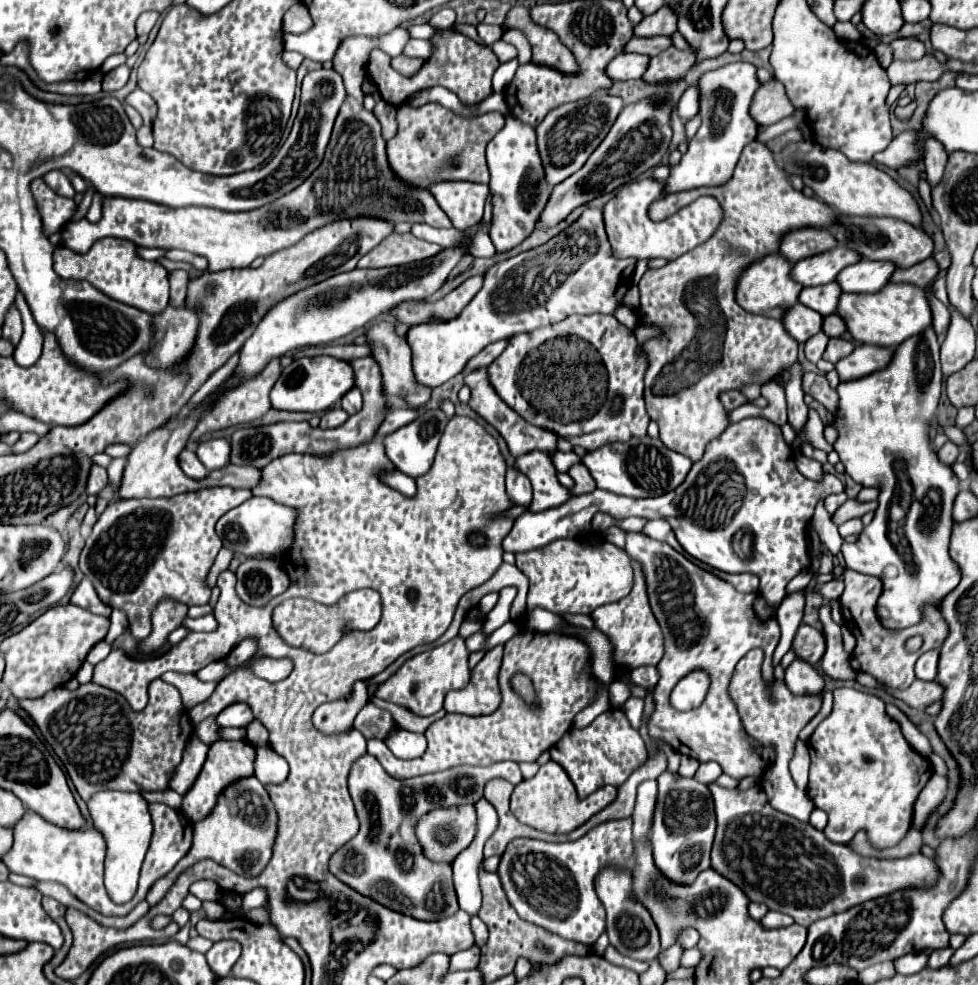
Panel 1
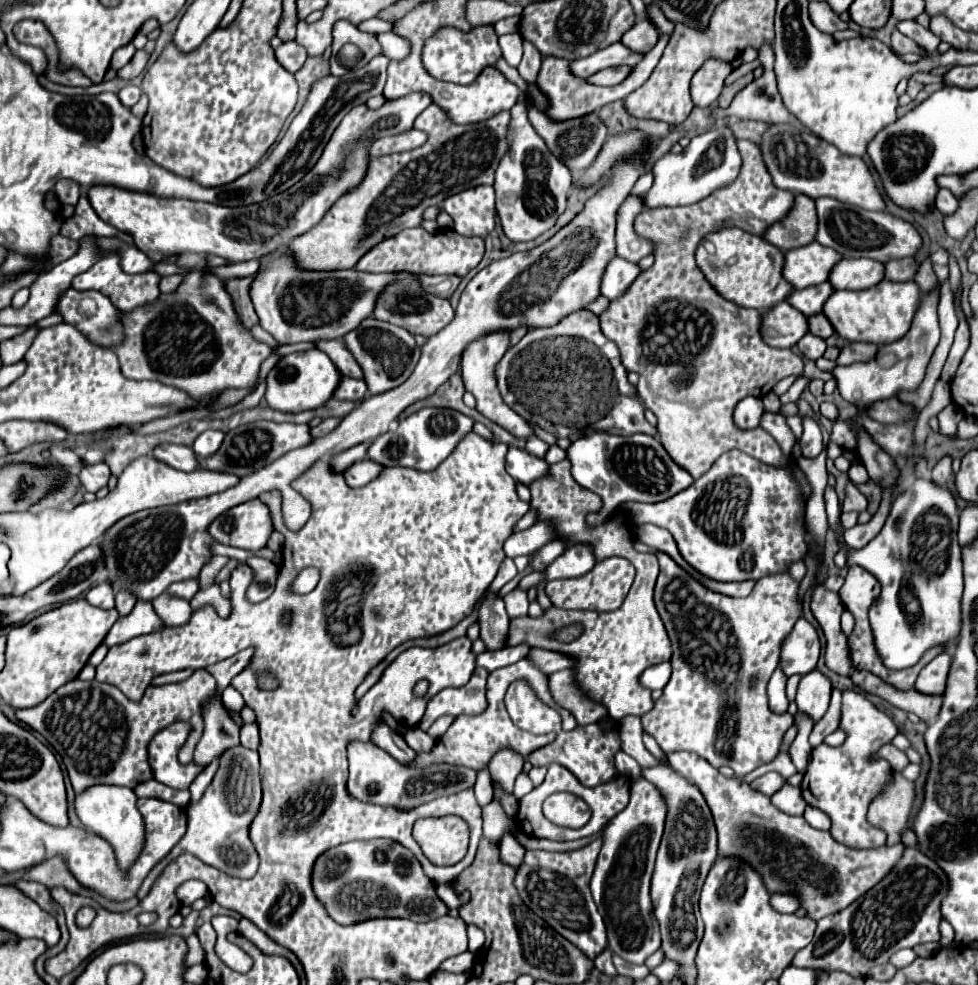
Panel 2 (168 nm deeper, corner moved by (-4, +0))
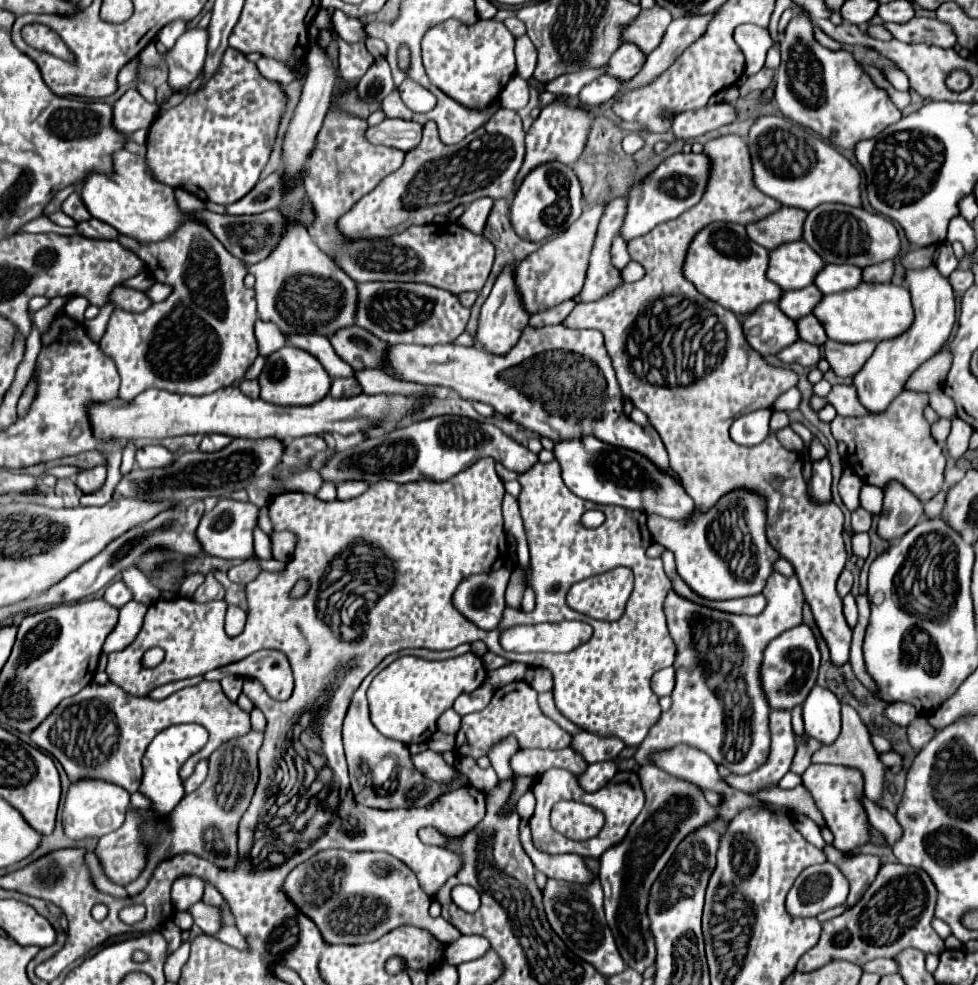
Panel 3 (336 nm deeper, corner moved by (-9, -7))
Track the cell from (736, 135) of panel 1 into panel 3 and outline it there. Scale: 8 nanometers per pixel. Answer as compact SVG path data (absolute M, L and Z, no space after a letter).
M680 152L680 154L666 158L662 164L658 164L656 170L652 170L642 180L642 184L640 182L634 184L630 192L626 194L628 206L626 206L626 216L624 216L624 222L618 234L626 242L630 242L632 238L648 234L656 224L678 218L682 212L686 212L688 208L700 202L706 190L708 174L710 174L710 160L704 154L694 154L694 152L682 154Z

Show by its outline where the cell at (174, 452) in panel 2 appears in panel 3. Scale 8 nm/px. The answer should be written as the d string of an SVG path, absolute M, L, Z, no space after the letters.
M144 446L136 452L138 468L162 468L174 460L174 454L164 446Z

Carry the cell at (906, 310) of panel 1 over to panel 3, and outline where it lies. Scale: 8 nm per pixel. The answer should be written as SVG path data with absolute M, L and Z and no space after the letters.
M862 282L856 290L852 288L850 292L822 296L822 300L814 306L812 314L820 320L830 340L848 344L864 340L882 342L888 338L896 338L904 330L908 330L914 320L910 294L906 288L894 284L866 284L866 282Z

